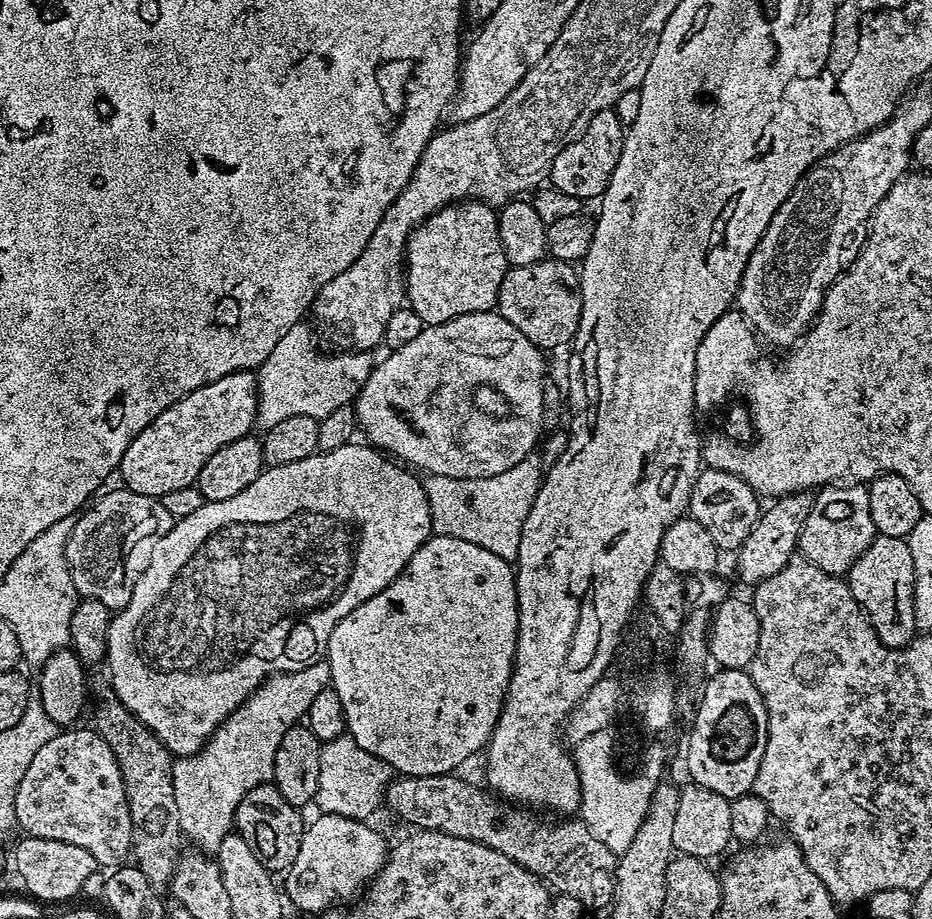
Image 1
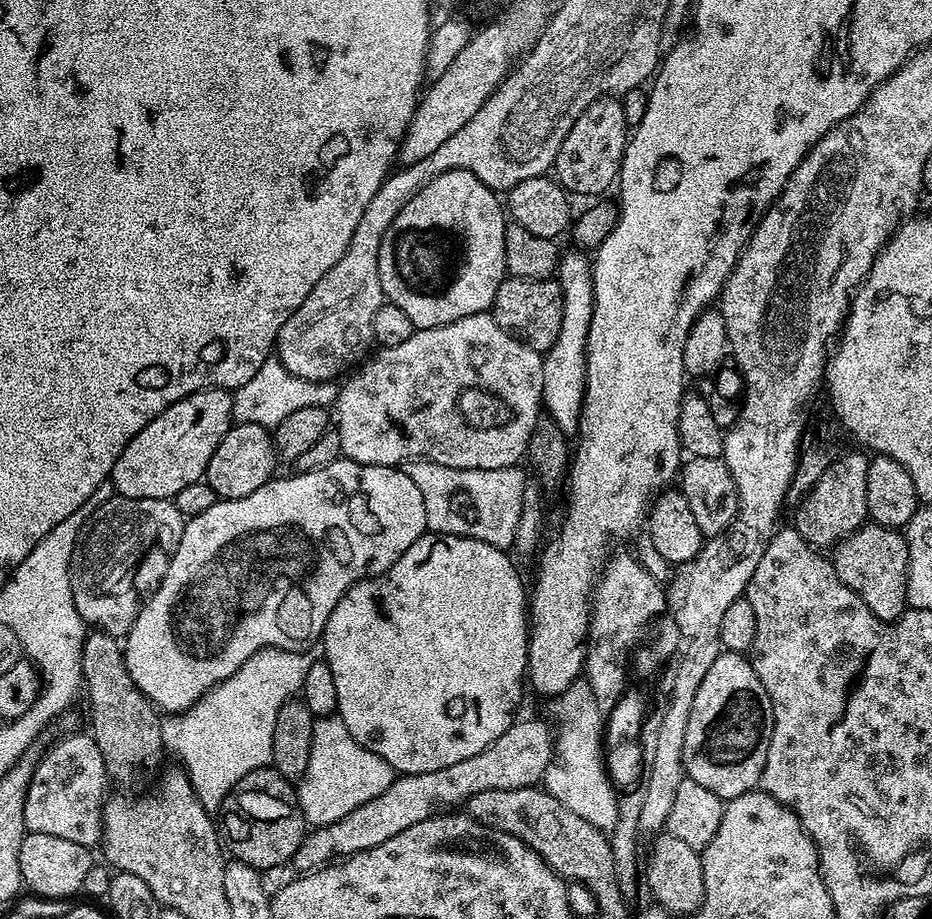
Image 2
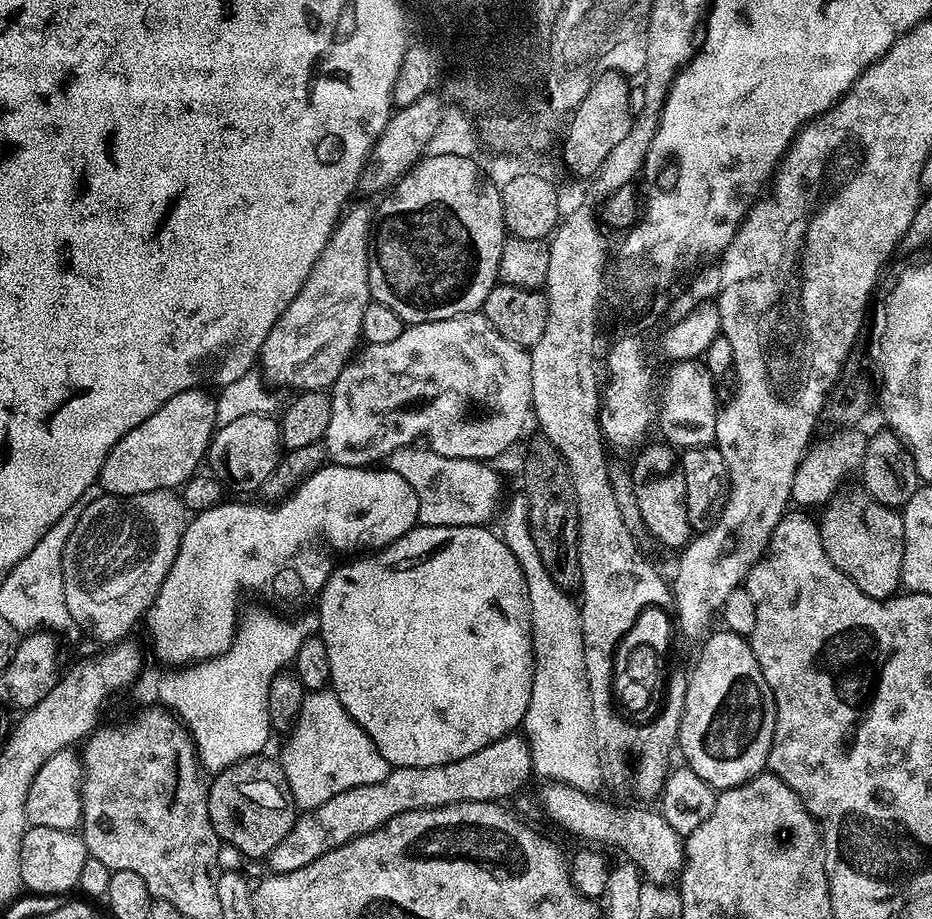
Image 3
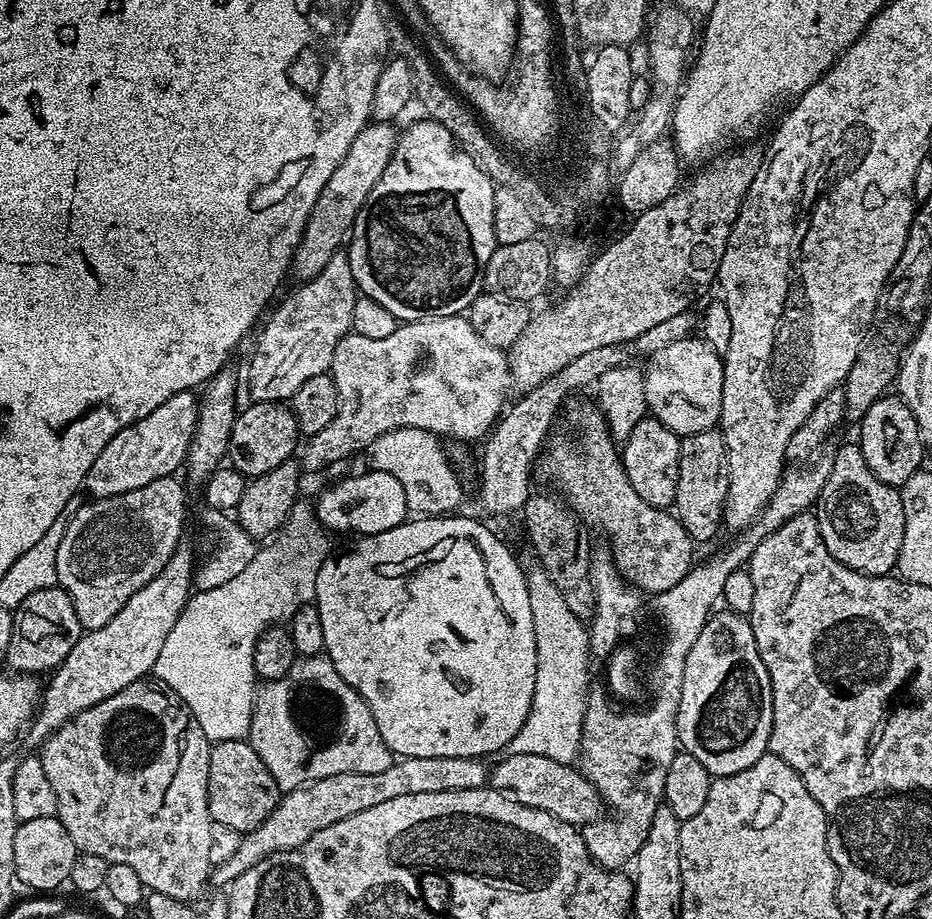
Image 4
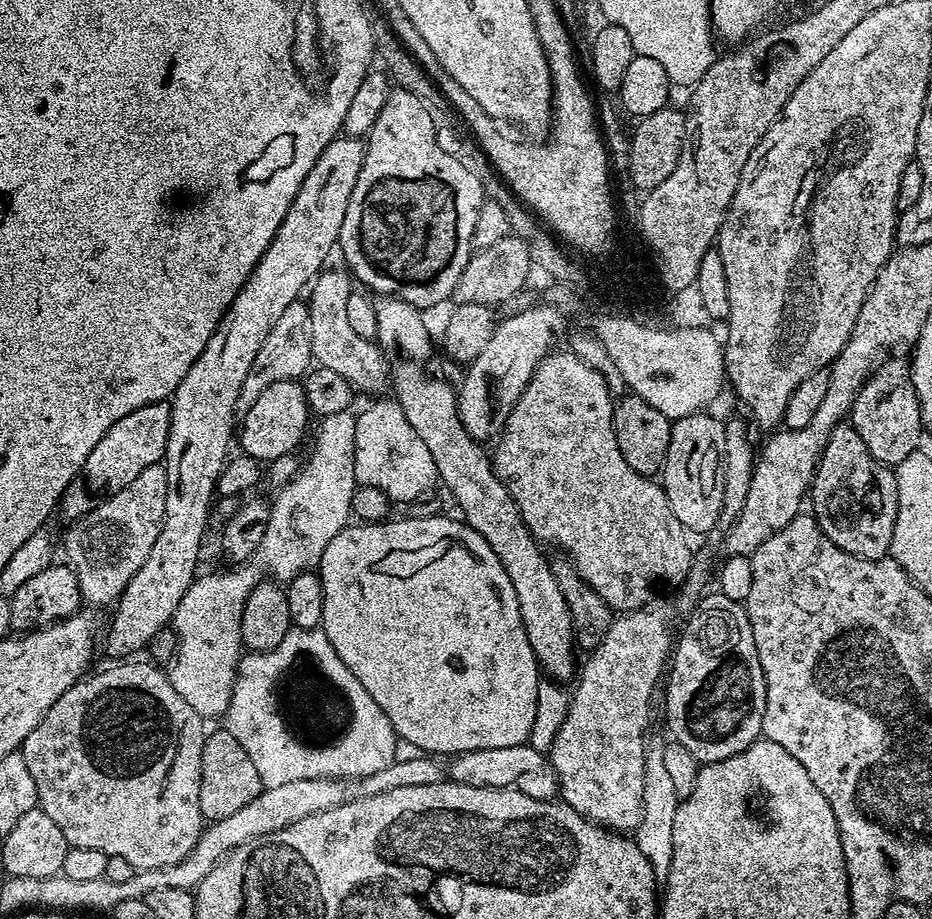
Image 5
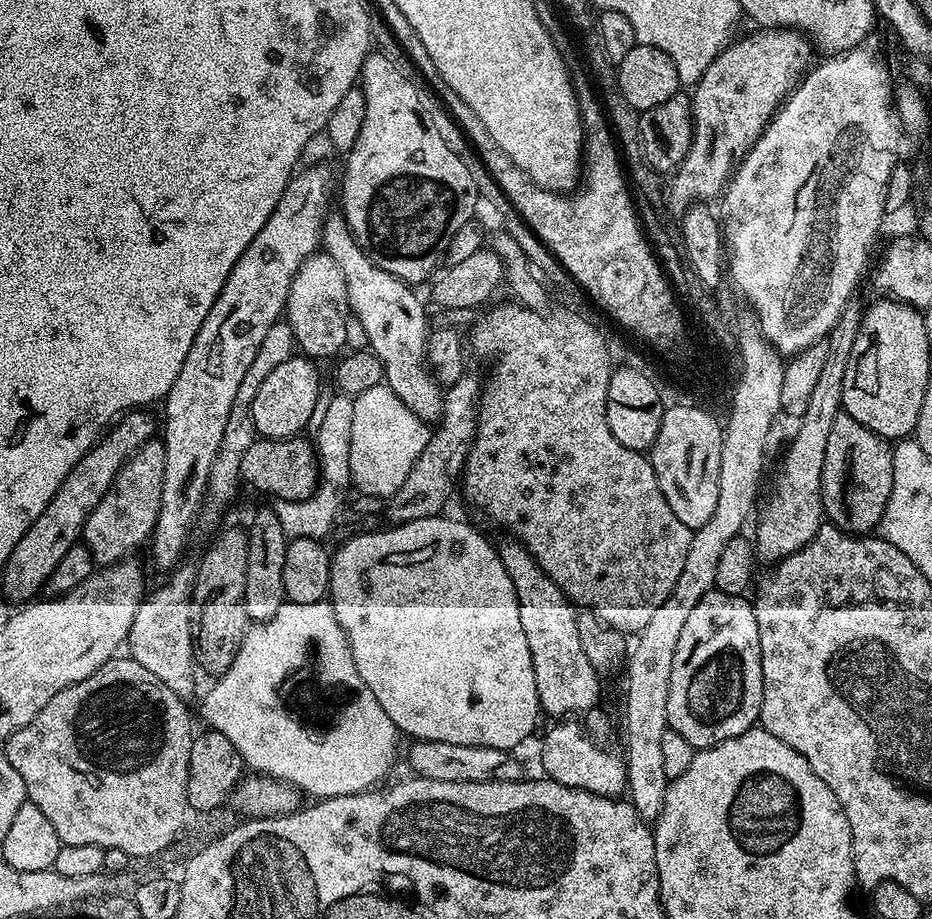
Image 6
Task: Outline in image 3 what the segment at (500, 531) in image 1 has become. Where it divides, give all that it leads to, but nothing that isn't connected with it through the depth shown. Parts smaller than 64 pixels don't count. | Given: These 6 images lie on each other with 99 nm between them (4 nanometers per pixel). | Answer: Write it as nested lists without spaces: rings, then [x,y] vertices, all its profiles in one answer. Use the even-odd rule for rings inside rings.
[[[409,446],[391,453],[386,461],[389,471],[406,479],[417,501],[417,523],[422,526],[485,525],[491,516],[500,482],[492,466],[474,459],[446,458],[427,446]]]

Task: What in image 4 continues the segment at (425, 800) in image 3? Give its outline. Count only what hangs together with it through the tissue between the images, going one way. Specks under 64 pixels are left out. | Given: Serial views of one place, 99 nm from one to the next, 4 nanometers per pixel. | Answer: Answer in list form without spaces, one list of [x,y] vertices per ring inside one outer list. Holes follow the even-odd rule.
[[[463,756],[462,758],[403,758],[393,759],[386,770],[379,774],[334,774],[330,778],[316,780],[313,784],[305,784],[302,788],[295,788],[293,792],[281,795],[273,812],[266,817],[258,827],[243,837],[244,840],[232,852],[229,860],[224,860],[215,865],[210,873],[211,883],[231,885],[238,878],[238,874],[244,874],[250,870],[259,860],[264,860],[276,852],[294,850],[302,846],[318,830],[326,830],[326,826],[334,826],[334,822],[342,822],[342,818],[350,818],[350,814],[358,814],[358,810],[370,810],[370,806],[378,806],[378,802],[387,802],[390,798],[399,798],[406,794],[438,794],[442,790],[474,790],[485,787],[490,780],[490,768],[483,759],[475,756]]]

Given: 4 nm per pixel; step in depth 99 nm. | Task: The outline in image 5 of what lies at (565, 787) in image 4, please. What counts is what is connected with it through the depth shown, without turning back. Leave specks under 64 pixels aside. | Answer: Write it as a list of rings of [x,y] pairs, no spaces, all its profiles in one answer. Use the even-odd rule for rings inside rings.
[[[527,742],[518,746],[498,746],[494,750],[458,752],[449,760],[452,761],[446,764],[446,776],[453,784],[465,784],[466,786],[478,786],[479,788],[517,787],[522,794],[530,794],[530,798],[538,798],[539,800],[555,800],[560,790],[560,783],[556,777],[551,759],[541,749],[533,748]]]

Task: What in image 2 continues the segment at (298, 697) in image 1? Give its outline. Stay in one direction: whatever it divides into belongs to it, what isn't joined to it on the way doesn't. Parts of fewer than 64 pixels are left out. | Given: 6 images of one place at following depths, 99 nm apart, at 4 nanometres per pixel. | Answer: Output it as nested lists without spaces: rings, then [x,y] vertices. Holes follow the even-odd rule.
[[[260,648],[230,678],[214,685],[198,703],[182,713],[163,721],[162,738],[165,749],[176,755],[194,786],[194,794],[209,814],[215,813],[230,790],[246,774],[259,768],[267,768],[272,762],[274,746],[274,722],[278,710],[303,689],[304,680],[312,669],[312,660],[304,657],[300,650],[286,648]]]

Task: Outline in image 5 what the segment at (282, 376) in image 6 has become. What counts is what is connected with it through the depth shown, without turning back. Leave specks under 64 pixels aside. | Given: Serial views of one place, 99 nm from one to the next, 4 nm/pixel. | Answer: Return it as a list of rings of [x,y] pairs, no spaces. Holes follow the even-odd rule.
[[[296,378],[279,380],[266,386],[266,390],[258,394],[254,406],[250,406],[250,410],[242,417],[238,428],[238,444],[244,447],[241,448],[243,455],[253,456],[257,462],[270,462],[274,458],[291,456],[304,440],[308,420],[310,413],[303,383]]]

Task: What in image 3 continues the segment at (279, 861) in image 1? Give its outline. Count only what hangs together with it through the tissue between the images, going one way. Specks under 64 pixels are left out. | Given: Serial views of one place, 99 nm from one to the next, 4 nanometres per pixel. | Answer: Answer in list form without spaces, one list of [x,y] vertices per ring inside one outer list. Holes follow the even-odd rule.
[[[268,754],[242,758],[215,773],[208,784],[208,813],[217,836],[252,860],[263,861],[292,829],[298,815],[284,771]]]

